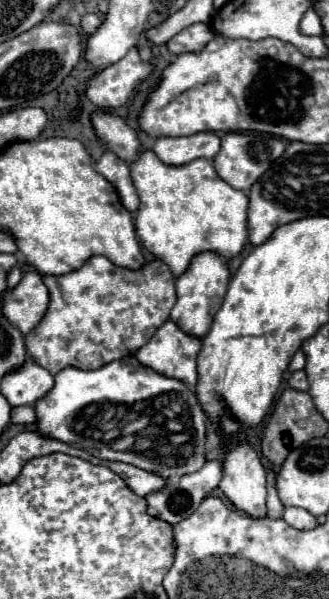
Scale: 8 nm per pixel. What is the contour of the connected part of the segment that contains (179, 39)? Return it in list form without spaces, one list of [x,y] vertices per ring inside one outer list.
[[[193,23],[193,25],[185,27],[181,33],[177,33],[167,45],[169,45],[171,53],[179,55],[185,51],[201,51],[213,37],[215,37],[215,33],[211,31],[209,23]]]

